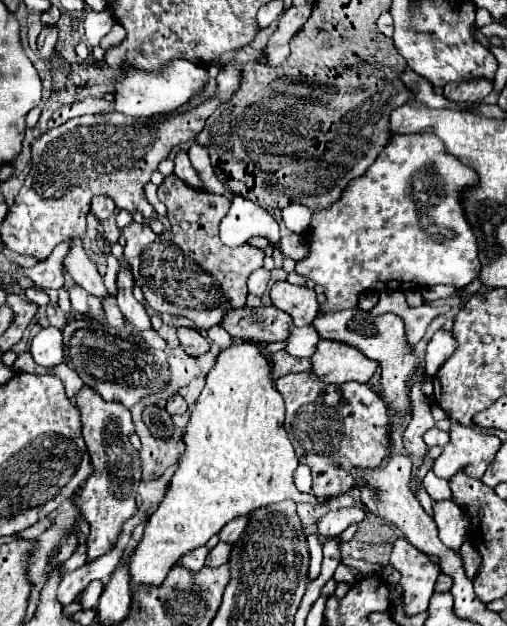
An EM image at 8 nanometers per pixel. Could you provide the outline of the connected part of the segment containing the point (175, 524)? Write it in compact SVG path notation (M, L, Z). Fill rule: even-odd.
M237 343L219 353L213 369L207 375L205 387L195 403L187 431L185 431L185 453L179 459L179 469L173 473L169 491L157 511L149 517L145 525L143 539L133 549L129 557L129 577L131 593L139 587L161 585L167 573L181 561L181 557L197 547L203 547L213 535L223 529L223 525L235 517L241 517L257 507L279 503L283 499L293 499L295 503L324 503L313 495L303 495L293 483L293 473L299 467L293 445L283 427L285 405L281 393L275 389L271 379L271 365L261 353L257 343Z

